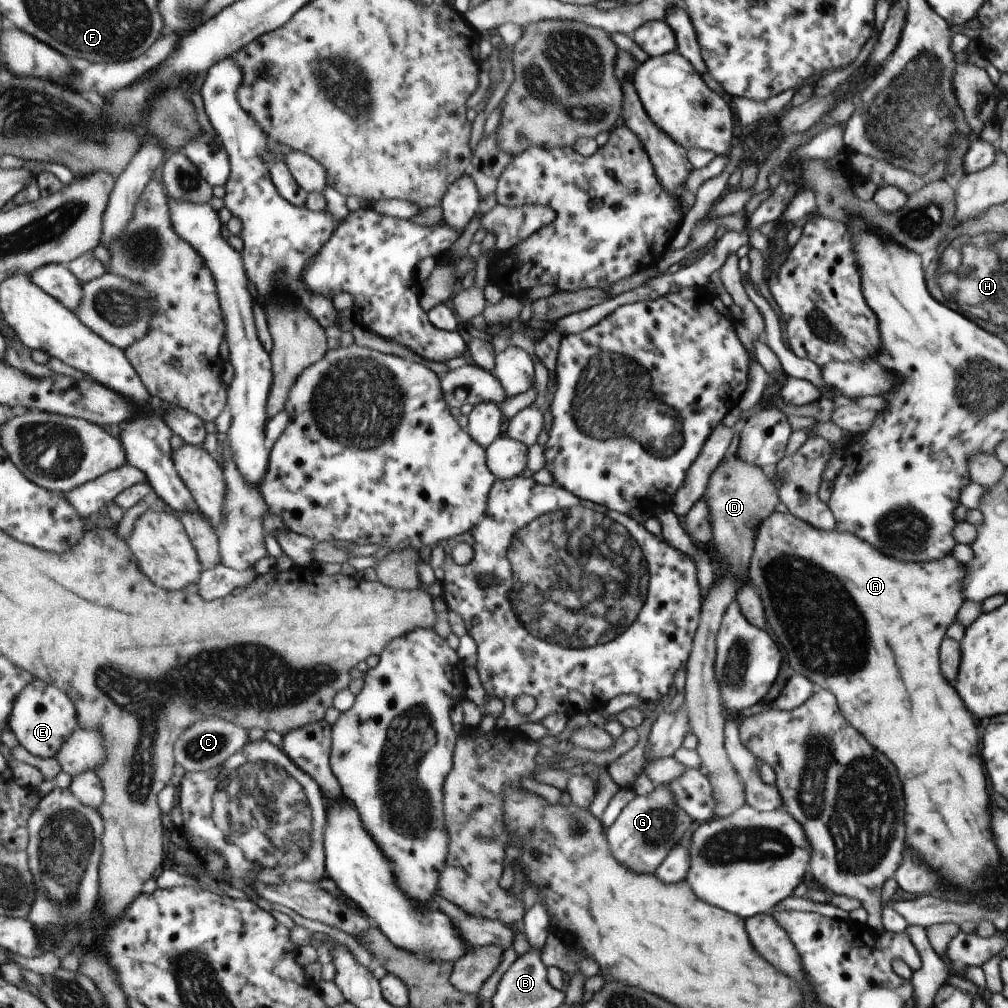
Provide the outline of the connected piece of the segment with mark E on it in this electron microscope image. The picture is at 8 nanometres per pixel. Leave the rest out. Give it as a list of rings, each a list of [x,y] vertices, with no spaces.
[[[35,677],[35,680],[27,684],[23,692],[17,696],[12,715],[9,716],[8,729],[31,754],[40,758],[54,758],[77,726],[80,726],[77,708],[67,693],[61,692],[56,685],[47,684]]]

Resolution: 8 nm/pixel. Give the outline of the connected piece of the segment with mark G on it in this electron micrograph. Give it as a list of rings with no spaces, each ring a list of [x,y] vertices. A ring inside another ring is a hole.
[[[654,784],[653,790],[647,795],[635,795],[633,800],[625,804],[615,822],[604,832],[605,840],[608,840],[609,852],[621,866],[631,868],[631,872],[637,874],[651,874],[691,824],[693,820],[675,804],[667,786]]]

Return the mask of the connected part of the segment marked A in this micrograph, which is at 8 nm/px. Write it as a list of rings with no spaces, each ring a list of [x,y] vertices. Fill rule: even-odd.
[[[774,511],[772,515],[767,516],[758,526],[756,540],[757,552],[753,552],[752,562],[749,563],[747,582],[761,598],[767,624],[775,640],[779,640],[781,648],[785,648],[787,664],[797,674],[809,676],[813,684],[821,688],[829,688],[829,692],[837,696],[837,704],[841,704],[841,712],[845,712],[845,716],[849,716],[849,720],[853,720],[853,724],[857,724],[857,728],[861,728],[861,732],[869,736],[869,744],[873,744],[877,752],[885,752],[885,756],[893,760],[893,766],[897,768],[897,776],[901,776],[901,784],[905,784],[905,814],[907,814],[905,816],[905,844],[913,846],[913,850],[923,858],[923,862],[927,862],[927,866],[933,872],[937,872],[937,876],[945,878],[947,886],[956,890],[965,890],[971,894],[981,892],[985,884],[993,878],[995,868],[999,866],[999,852],[993,844],[993,836],[989,830],[989,810],[985,810],[989,808],[989,798],[987,798],[983,764],[979,758],[979,748],[977,748],[977,730],[975,730],[975,722],[971,714],[965,710],[957,692],[941,676],[939,660],[937,660],[939,642],[942,643],[945,640],[948,628],[954,623],[955,614],[964,602],[963,594],[961,594],[961,580],[965,576],[963,565],[958,564],[949,555],[930,562],[917,562],[917,564],[897,562],[881,554],[877,548],[873,548],[859,536],[836,529],[825,532],[825,530],[813,528],[811,524],[799,520],[789,512],[781,514]]]

